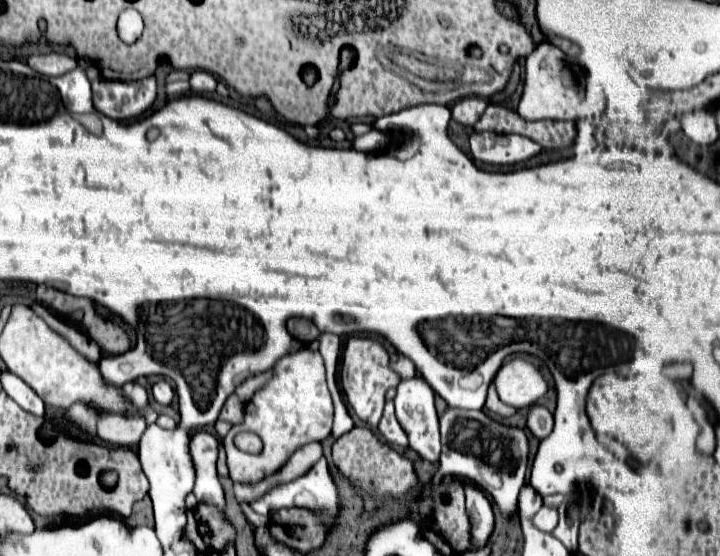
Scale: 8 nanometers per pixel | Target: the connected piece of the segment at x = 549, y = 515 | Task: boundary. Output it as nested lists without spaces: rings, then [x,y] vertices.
[[[543,506],[535,515],[535,519],[533,519],[533,523],[541,531],[547,531],[547,533],[551,533],[557,527],[557,521],[559,521],[558,509],[547,506]]]

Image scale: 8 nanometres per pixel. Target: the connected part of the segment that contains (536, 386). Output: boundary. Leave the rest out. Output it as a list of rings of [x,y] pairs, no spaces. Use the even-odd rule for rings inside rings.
[[[519,357],[511,359],[497,371],[495,385],[499,399],[517,409],[535,405],[549,391],[541,371],[533,363]]]

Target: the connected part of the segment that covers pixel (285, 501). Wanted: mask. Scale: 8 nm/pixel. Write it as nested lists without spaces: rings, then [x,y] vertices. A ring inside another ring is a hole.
[[[321,457],[305,475],[301,475],[301,477],[289,481],[289,483],[281,483],[277,487],[269,489],[259,499],[253,499],[253,503],[249,503],[249,507],[259,515],[269,515],[271,511],[277,511],[277,509],[283,509],[283,507],[307,507],[307,509],[319,511],[325,517],[325,521],[331,525],[337,519],[337,513],[339,513],[339,493],[337,493],[333,479],[331,479],[327,461],[325,461],[325,457]]]

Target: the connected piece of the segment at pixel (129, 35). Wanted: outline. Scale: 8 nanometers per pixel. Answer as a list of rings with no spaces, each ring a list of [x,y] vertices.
[[[135,9],[123,11],[121,17],[119,17],[119,23],[117,23],[117,31],[119,31],[119,37],[125,43],[135,43],[141,37],[141,31],[143,31],[141,15]]]

